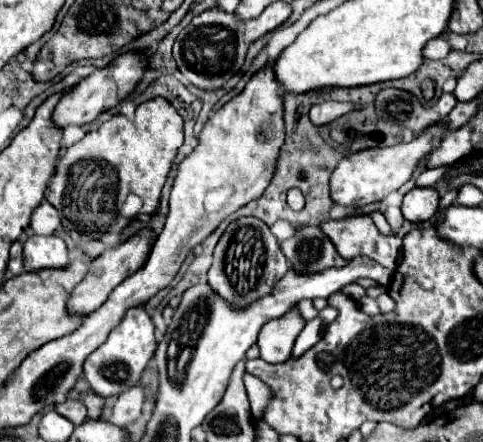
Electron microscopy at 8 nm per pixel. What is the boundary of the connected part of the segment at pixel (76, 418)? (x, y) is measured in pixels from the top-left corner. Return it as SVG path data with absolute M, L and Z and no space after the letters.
M68 400L68 402L56 404L54 410L60 412L64 418L68 418L74 426L80 426L86 420L86 406L76 402L76 400Z

